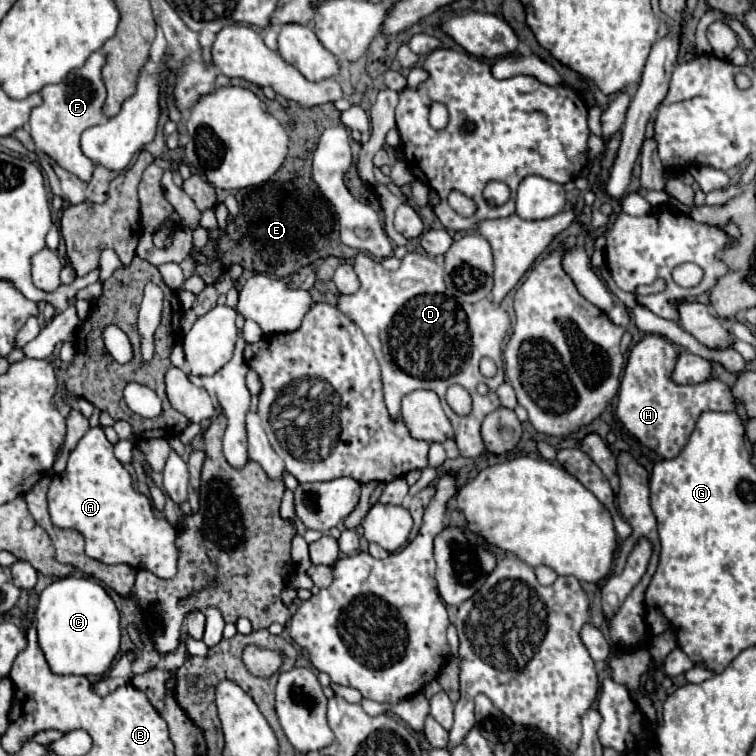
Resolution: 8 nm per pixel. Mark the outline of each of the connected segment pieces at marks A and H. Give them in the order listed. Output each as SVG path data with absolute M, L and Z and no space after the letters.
M102 426L90 428L80 438L70 452L66 470L58 478L60 482L50 484L48 490L52 524L82 532L90 558L104 564L128 564L136 570L150 570L164 580L174 578L178 560L178 548L174 544L176 528L164 516L156 516L146 494L134 490L132 476L116 460Z
M644 336L630 352L628 364L624 368L624 378L620 384L620 392L618 392L618 408L616 408L616 416L618 420L648 448L656 450L662 458L674 458L680 454L680 450L684 448L686 440L690 438L694 424L698 420L698 416L706 410L734 410L734 398L730 394L730 386L722 384L720 380L706 380L700 384L676 384L672 380L672 372L676 366L676 350L672 348L672 344L668 340L664 340L662 336Z

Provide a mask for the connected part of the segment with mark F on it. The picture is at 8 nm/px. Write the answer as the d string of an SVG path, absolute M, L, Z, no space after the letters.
M92 52L86 64L82 68L72 70L64 82L44 86L40 90L44 102L30 114L30 134L36 148L46 152L52 160L56 160L68 172L76 174L80 180L90 180L94 172L94 162L88 156L84 156L80 148L80 134L102 120L106 88L100 70L104 62L106 60L102 52Z

